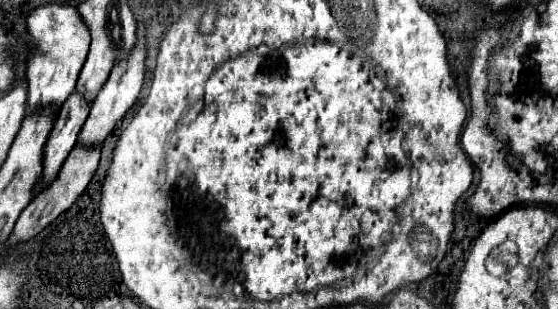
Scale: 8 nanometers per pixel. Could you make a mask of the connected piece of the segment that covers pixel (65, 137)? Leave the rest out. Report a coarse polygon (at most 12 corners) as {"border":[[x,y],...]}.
{"border":[[74,91],[46,143],[46,177],[56,177],[76,145],[90,103]]}

